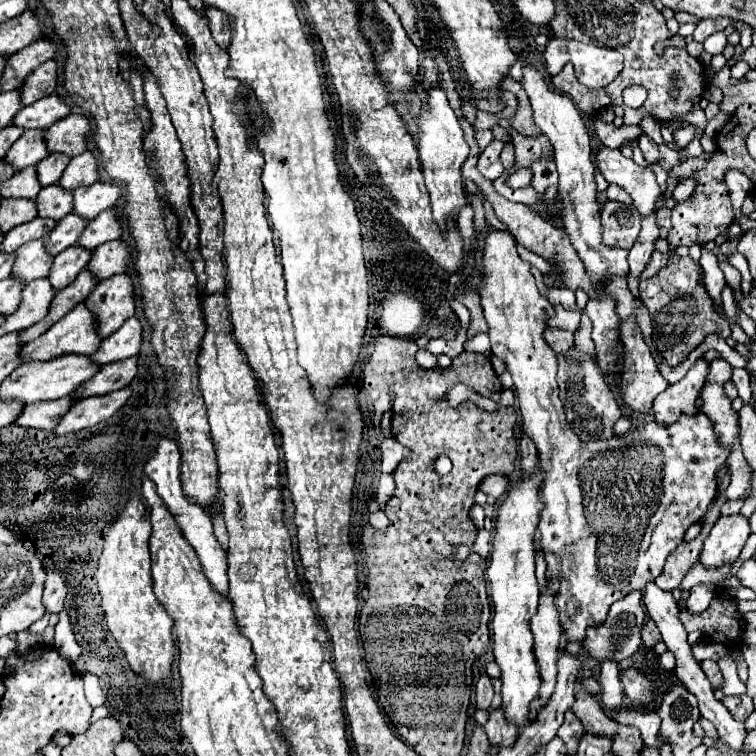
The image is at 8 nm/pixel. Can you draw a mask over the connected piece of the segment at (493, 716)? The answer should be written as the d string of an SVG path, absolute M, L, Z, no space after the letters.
M496 709L490 713L490 719L488 723L484 725L484 731L492 743L492 747L496 749L502 749L502 747L512 747L518 739L518 733L516 733L516 727L510 725L506 719L504 719L504 711L502 709Z

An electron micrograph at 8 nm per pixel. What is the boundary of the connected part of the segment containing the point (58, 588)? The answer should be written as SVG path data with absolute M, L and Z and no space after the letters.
M48 567L46 571L46 589L44 589L44 607L50 613L60 613L68 595L68 581L58 567Z

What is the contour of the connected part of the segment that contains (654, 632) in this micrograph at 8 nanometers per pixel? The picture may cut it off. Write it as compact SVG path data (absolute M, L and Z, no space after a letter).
M648 619L642 627L642 641L644 641L644 649L650 649L654 643L660 641L660 631L656 623L652 623L652 619Z

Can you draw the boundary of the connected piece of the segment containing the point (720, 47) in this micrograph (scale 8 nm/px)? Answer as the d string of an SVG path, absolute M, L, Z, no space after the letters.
M724 31L712 33L712 35L704 41L704 51L710 53L710 55L718 55L718 53L722 53L726 47L728 47L728 39L726 39Z

